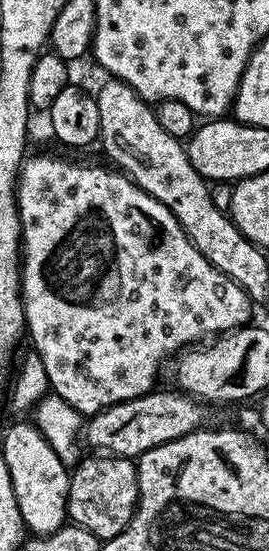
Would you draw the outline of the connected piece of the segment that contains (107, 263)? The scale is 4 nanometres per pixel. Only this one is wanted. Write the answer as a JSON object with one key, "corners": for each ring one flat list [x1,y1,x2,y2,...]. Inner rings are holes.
{"corners":[[37,155,22,162,21,173,17,176,17,212,21,218,21,302,25,304,27,339,33,342,32,350,43,361,43,369,47,369,52,394,63,397,63,401,67,401,67,405,74,407,83,417,98,415,111,405,150,394,158,386,157,374,168,355,176,356,190,345,200,344,226,331,235,331,250,322,251,300,243,288,235,285,231,277,219,273,219,269,215,269,215,265,211,265,211,261,195,249,193,242,183,233,179,221,175,221,173,214,162,203,139,189,128,175,105,167,84,167,81,163]]}

